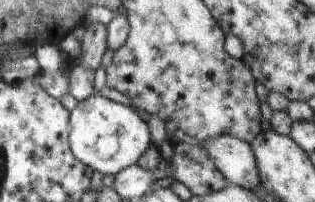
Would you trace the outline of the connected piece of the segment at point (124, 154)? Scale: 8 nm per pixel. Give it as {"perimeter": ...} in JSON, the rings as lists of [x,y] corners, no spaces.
{"perimeter":[[[98,93],[77,103],[70,112],[69,126],[69,146],[75,158],[102,175],[115,176],[128,166],[137,165],[139,158],[152,145],[146,117]]]}

